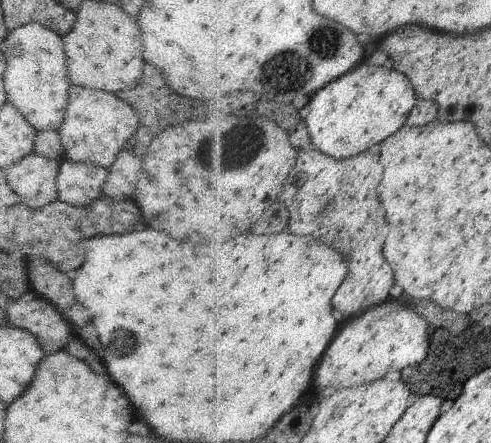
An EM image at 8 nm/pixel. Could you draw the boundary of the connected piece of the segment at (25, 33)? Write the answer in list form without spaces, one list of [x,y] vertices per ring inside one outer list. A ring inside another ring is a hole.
[[[30,23],[10,31],[1,47],[5,52],[7,62],[3,76],[7,92],[6,101],[12,103],[37,132],[58,131],[64,118],[71,85],[67,75],[63,37],[52,29],[46,28],[43,24]]]

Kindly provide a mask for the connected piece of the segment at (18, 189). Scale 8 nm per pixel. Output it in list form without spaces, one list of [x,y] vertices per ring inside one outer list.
[[[33,152],[6,169],[8,186],[24,206],[32,210],[44,208],[58,201],[59,165],[57,161]]]

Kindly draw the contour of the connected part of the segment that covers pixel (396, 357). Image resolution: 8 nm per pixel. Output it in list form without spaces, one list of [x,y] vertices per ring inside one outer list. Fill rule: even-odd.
[[[388,302],[349,318],[336,334],[332,346],[320,361],[317,385],[323,392],[372,384],[385,379],[390,372],[402,372],[408,366],[422,364],[430,354],[430,324],[416,310],[402,302]]]

